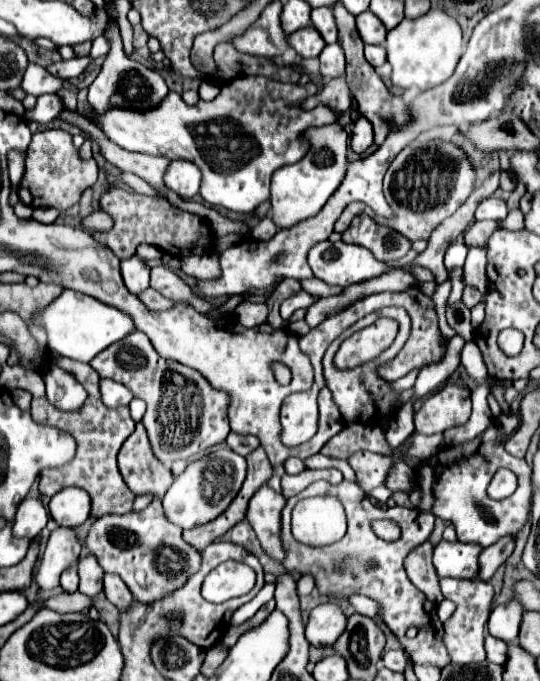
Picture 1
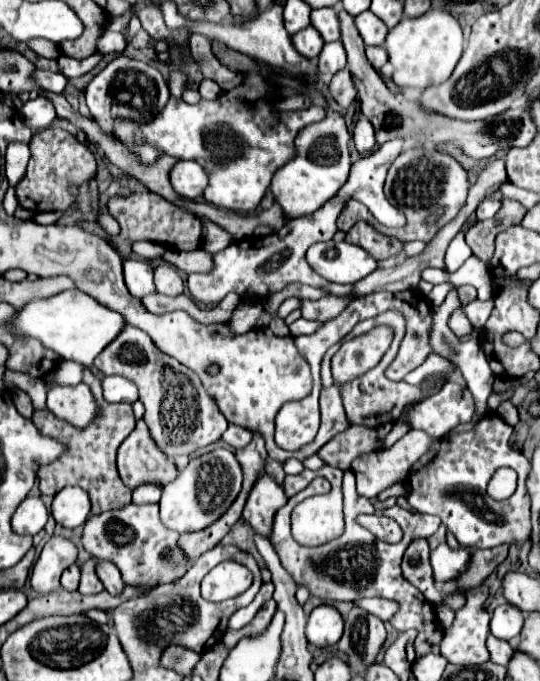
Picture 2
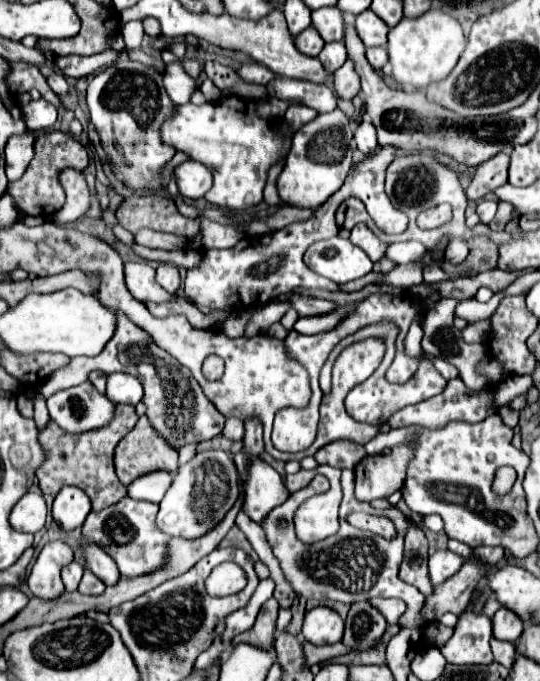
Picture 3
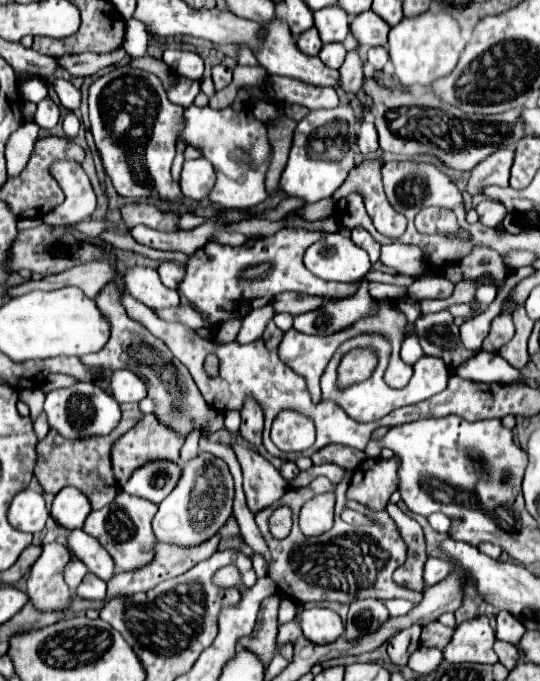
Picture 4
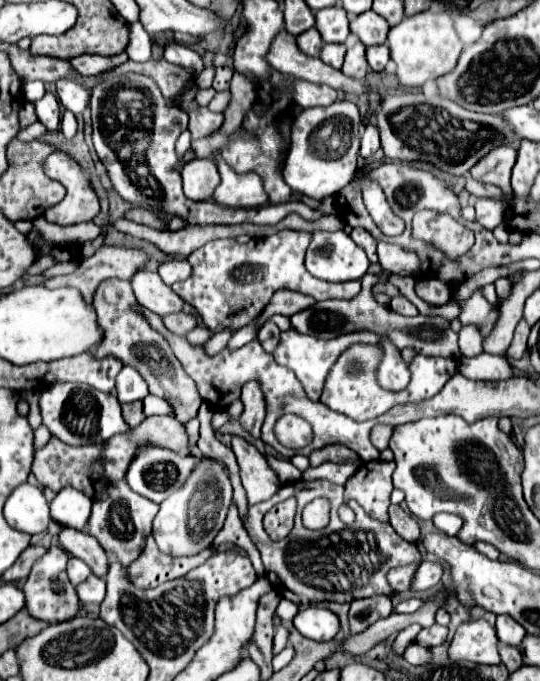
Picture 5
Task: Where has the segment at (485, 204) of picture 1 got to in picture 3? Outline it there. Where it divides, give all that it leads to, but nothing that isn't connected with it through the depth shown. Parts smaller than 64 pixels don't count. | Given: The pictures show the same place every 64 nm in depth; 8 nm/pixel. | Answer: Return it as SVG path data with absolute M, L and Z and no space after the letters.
M482 200L478 204L478 208L476 208L476 212L480 216L480 222L484 222L484 224L490 224L494 220L496 210L498 210L498 202L496 200Z

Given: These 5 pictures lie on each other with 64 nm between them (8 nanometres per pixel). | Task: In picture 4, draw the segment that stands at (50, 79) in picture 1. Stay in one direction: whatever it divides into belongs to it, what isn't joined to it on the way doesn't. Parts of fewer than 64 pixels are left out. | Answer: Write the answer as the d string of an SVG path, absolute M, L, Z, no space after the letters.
M54 80L54 90L62 102L64 108L68 108L70 112L76 112L80 108L80 102L82 102L82 92L68 80Z

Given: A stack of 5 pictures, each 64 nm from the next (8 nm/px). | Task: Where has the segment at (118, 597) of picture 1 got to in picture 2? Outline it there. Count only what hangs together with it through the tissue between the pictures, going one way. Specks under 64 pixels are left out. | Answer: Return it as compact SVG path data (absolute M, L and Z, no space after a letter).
M96 560L96 574L98 574L98 578L100 578L102 584L104 584L104 588L106 588L110 594L122 592L124 582L122 582L120 570L118 570L112 562L108 562L108 560Z

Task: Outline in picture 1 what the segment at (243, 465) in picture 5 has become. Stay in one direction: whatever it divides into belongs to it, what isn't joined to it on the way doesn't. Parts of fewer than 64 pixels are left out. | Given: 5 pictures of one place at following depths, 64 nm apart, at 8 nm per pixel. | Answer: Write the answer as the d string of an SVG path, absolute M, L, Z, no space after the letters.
M264 484L262 488L256 490L252 500L248 502L248 512L246 512L246 520L256 532L264 552L278 562L282 562L284 558L284 548L278 538L280 512L284 504L286 504L286 498L280 492L272 490L268 484Z

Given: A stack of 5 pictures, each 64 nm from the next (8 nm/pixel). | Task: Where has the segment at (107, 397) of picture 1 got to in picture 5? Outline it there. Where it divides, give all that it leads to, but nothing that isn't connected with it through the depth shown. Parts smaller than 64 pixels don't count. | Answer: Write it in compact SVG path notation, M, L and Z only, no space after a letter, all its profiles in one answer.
M124 366L120 370L120 374L116 376L116 394L122 404L134 402L134 400L144 400L148 394L148 386L144 384L144 378L136 372L136 368Z

